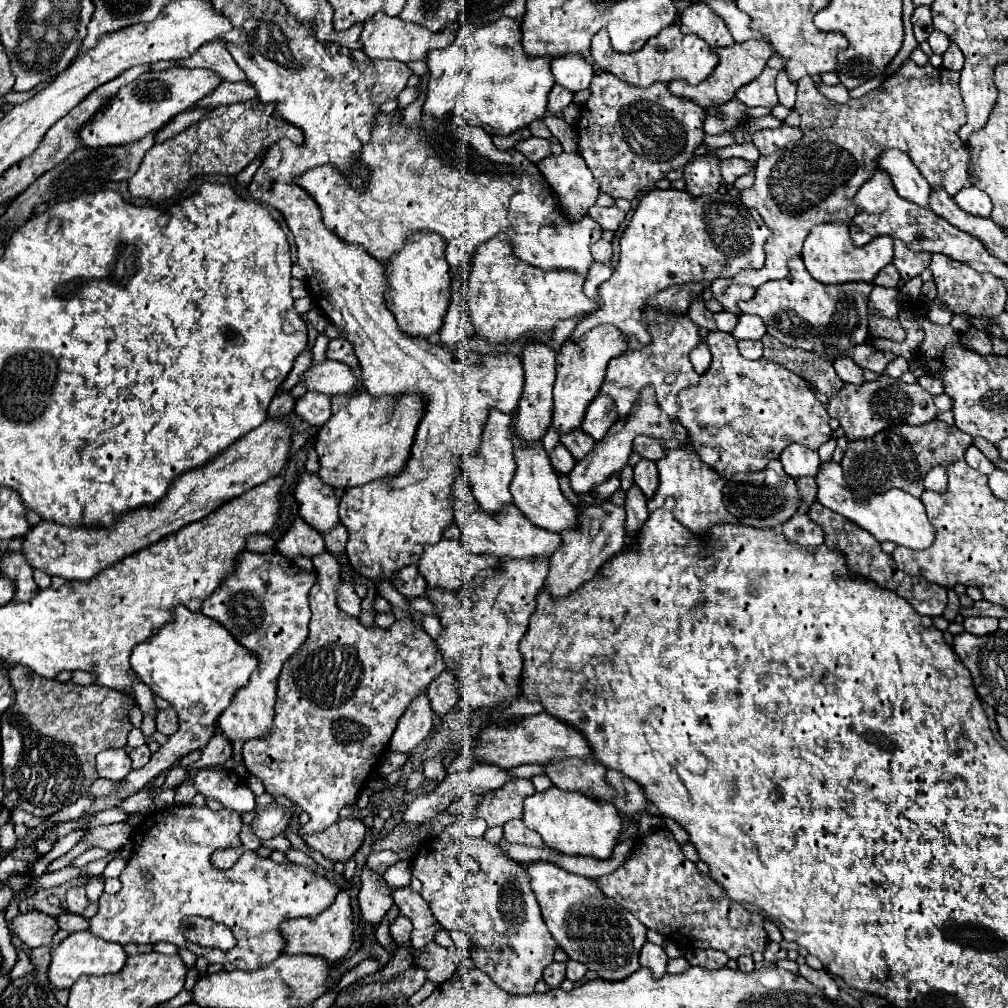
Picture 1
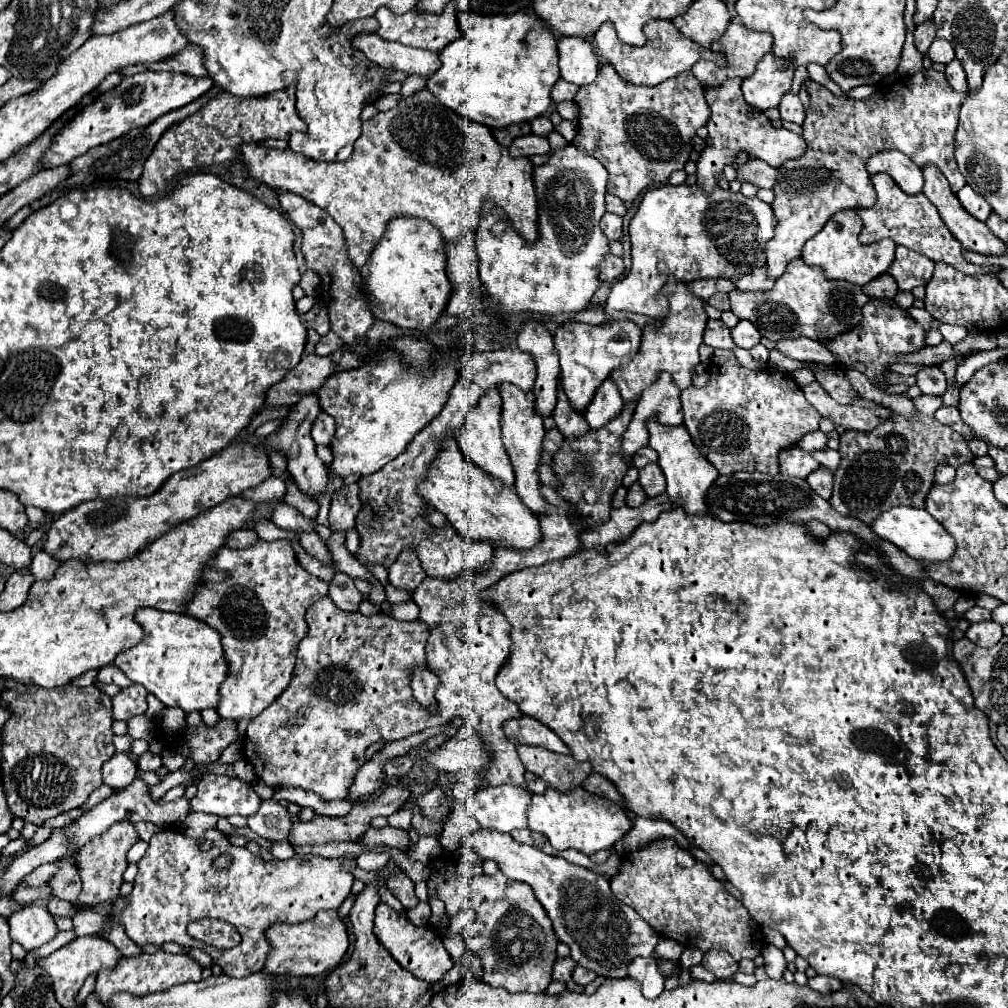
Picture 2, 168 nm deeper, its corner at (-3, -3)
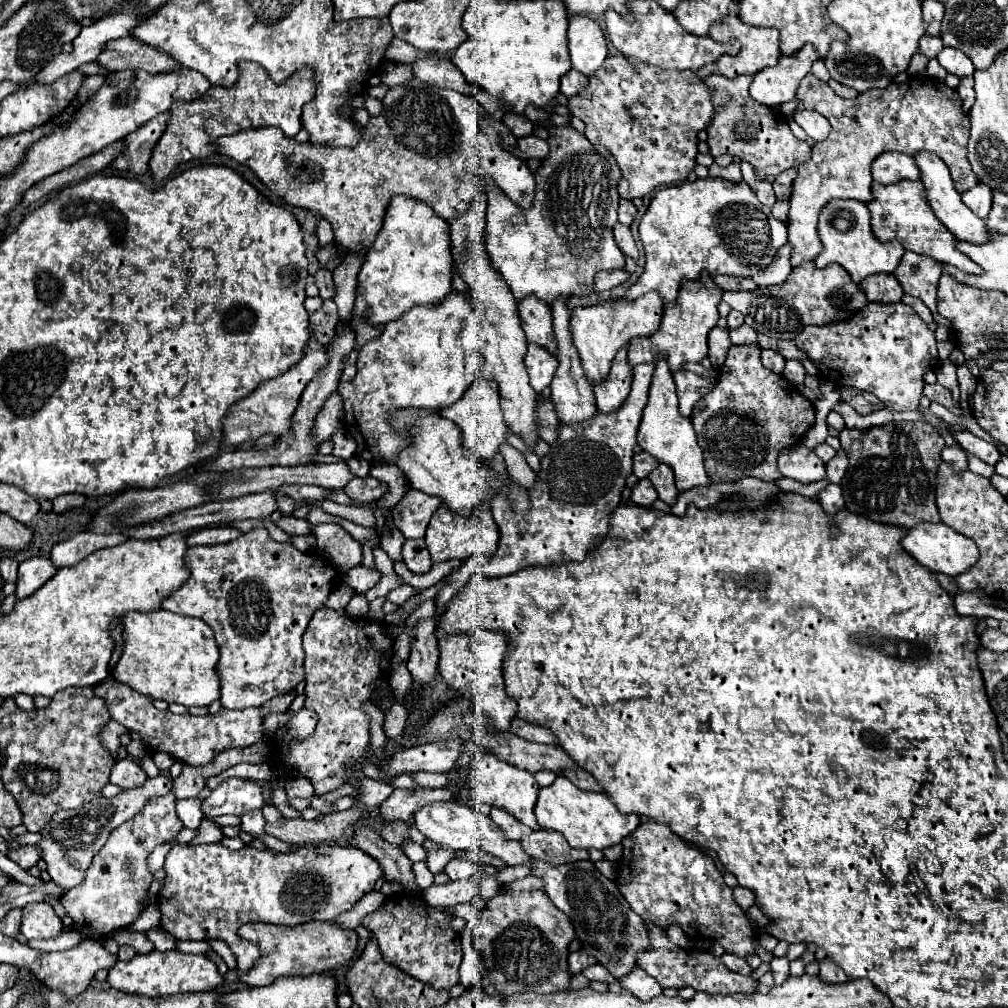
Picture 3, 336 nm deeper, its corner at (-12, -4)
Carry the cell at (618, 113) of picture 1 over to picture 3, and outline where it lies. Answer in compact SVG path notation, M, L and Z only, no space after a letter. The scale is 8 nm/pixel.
M614 54L608 56L600 70L596 70L588 78L588 86L584 86L576 96L568 98L568 110L572 116L580 118L586 124L586 138L592 144L602 144L616 156L618 166L622 168L622 180L618 184L620 198L632 200L638 196L646 196L660 186L684 182L688 174L696 166L698 154L698 132L706 128L714 106L710 104L710 94L704 82L690 70L662 70L652 64L630 64L626 56Z

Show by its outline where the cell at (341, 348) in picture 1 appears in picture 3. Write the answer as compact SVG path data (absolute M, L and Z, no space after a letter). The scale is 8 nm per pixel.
M352 350L352 352L348 354L348 360L346 360L346 366L344 366L344 372L342 372L342 376L340 376L342 382L348 382L350 378L356 376L356 356L358 356L356 350Z

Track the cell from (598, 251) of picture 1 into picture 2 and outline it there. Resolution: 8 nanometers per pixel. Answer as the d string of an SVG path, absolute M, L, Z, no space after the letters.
M607 253L598 270L600 281L613 281L613 279L617 279L623 273L623 259L613 255L613 253Z

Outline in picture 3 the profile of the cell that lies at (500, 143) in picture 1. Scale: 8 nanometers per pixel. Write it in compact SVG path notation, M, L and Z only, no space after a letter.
M514 112L504 114L502 122L514 132L516 138L522 138L522 136L526 136L526 134L532 134L532 128L534 128L534 124L532 124L526 116L522 116L522 114L514 114Z

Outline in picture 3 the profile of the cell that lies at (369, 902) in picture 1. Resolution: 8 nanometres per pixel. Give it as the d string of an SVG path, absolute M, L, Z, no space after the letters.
M396 894L386 898L386 902L372 914L368 914L360 924L368 928L378 940L382 958L412 976L414 980L436 988L450 990L458 984L458 968L462 964L460 934L450 926L452 914L426 904L422 898L408 894Z

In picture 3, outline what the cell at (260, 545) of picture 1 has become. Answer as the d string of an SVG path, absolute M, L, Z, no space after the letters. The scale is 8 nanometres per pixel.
M214 526L214 528L202 528L196 532L190 532L186 536L186 546L196 546L196 544L218 544L218 542L230 542L236 540L242 532L230 526Z

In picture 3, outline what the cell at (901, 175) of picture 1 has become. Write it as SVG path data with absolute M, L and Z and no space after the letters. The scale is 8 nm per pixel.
M884 152L872 164L872 178L878 184L894 184L900 180L920 180L920 172L912 156Z

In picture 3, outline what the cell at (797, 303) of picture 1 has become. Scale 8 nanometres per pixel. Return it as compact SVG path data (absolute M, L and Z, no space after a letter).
M812 262L796 266L784 284L758 286L748 292L724 292L722 300L732 310L742 312L746 324L756 332L766 336L782 336L788 340L794 340L810 324L824 326L832 320L846 320L868 302L842 266L828 264L826 268L816 268Z

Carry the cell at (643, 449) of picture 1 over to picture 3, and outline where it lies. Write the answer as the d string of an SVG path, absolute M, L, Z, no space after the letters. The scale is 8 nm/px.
M638 452L638 454L634 454L634 470L632 472L638 478L646 478L658 464L660 462L654 456L650 456L648 452Z

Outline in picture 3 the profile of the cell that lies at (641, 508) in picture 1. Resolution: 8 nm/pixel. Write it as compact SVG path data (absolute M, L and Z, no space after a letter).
M648 478L638 480L638 484L632 488L632 496L630 496L630 500L638 506L650 506L656 498L658 498L656 490Z

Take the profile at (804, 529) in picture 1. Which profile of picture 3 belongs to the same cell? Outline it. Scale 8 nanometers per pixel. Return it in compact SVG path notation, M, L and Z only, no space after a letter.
M828 484L818 496L820 504L826 508L828 514L836 514L842 506L844 506L844 498L842 498L842 490L838 484Z

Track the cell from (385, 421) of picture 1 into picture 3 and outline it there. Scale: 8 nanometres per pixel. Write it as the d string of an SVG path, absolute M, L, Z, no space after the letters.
M452 290L440 304L426 304L426 306L414 306L406 314L402 314L398 320L388 322L382 330L382 334L368 344L364 344L358 352L356 362L356 376L350 382L338 384L338 394L344 398L344 428L352 434L356 440L356 456L364 458L372 464L376 462L394 462L400 448L410 444L406 436L394 434L394 428L388 424L390 408L426 408L426 410L444 410L446 406L454 404L462 398L466 388L476 380L476 376L482 370L482 364L476 362L476 338L472 332L474 314L472 304L466 298L466 292Z

